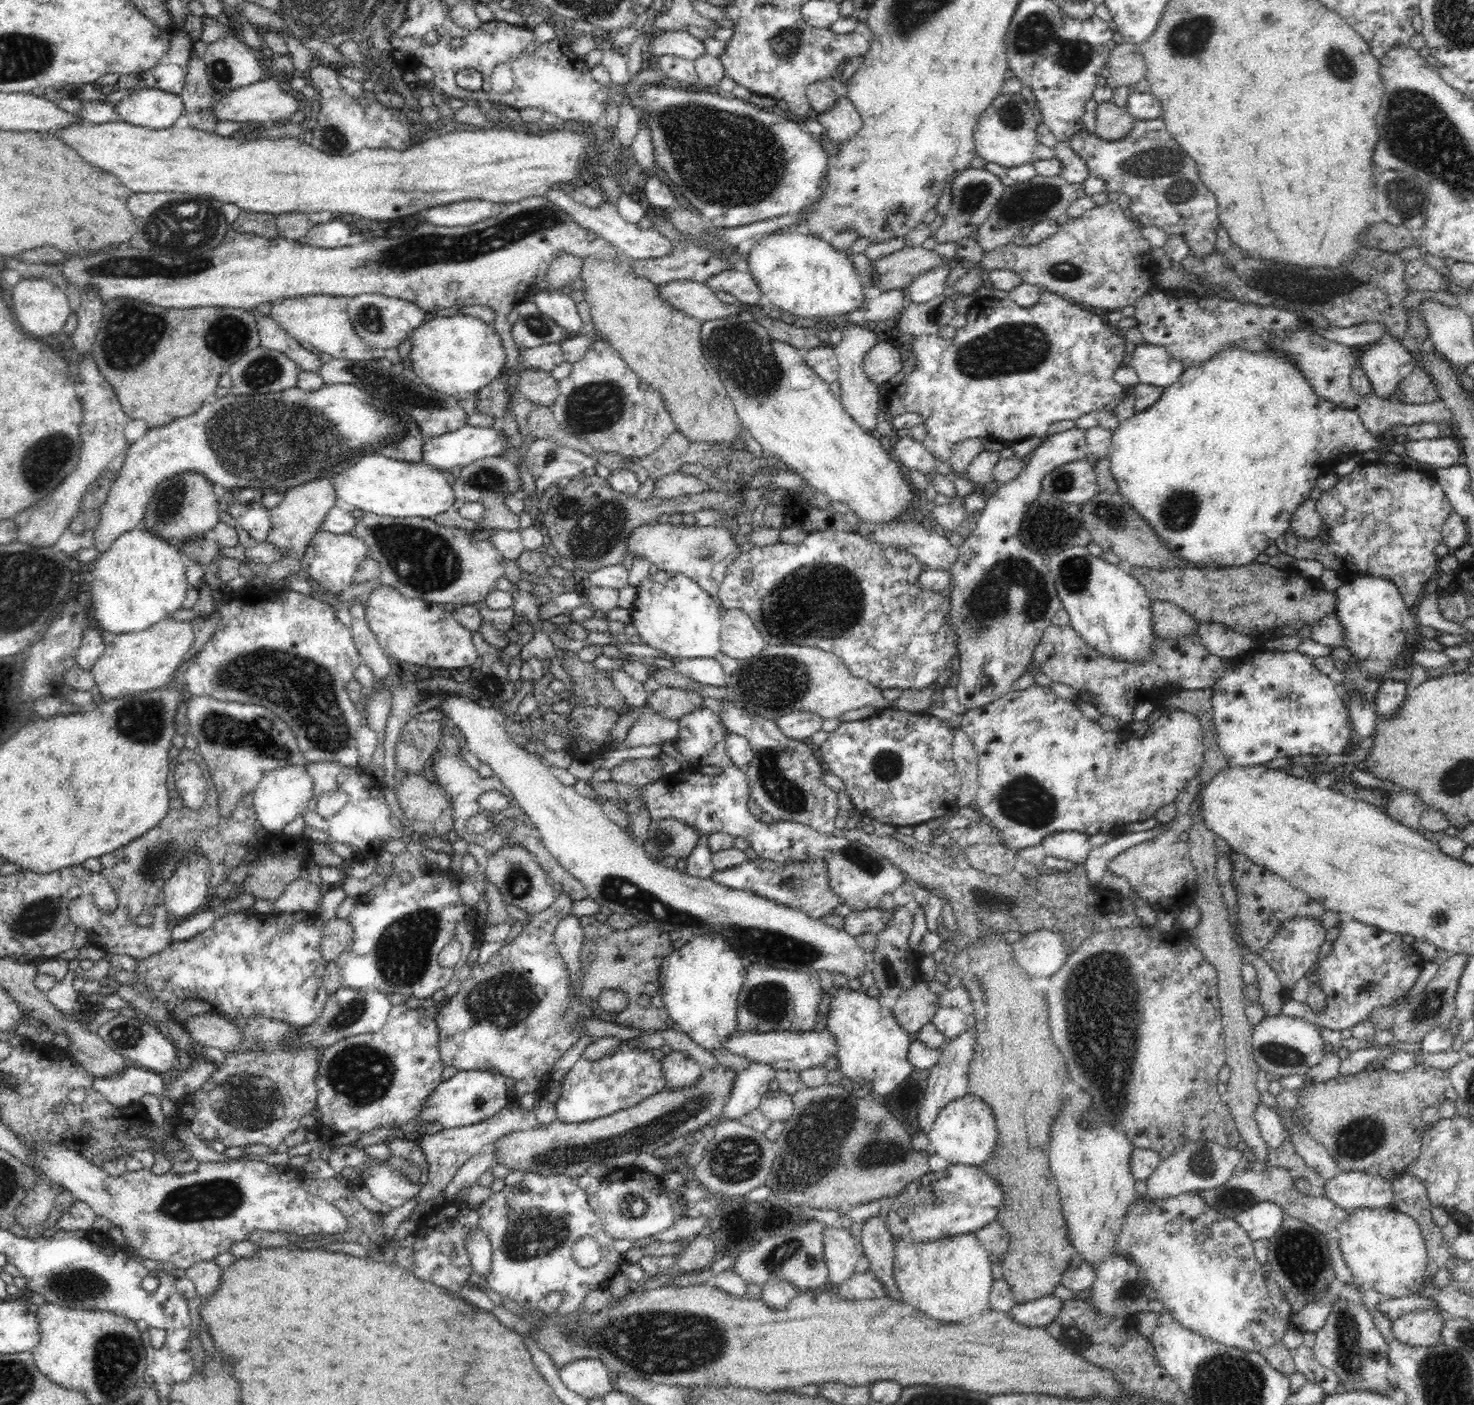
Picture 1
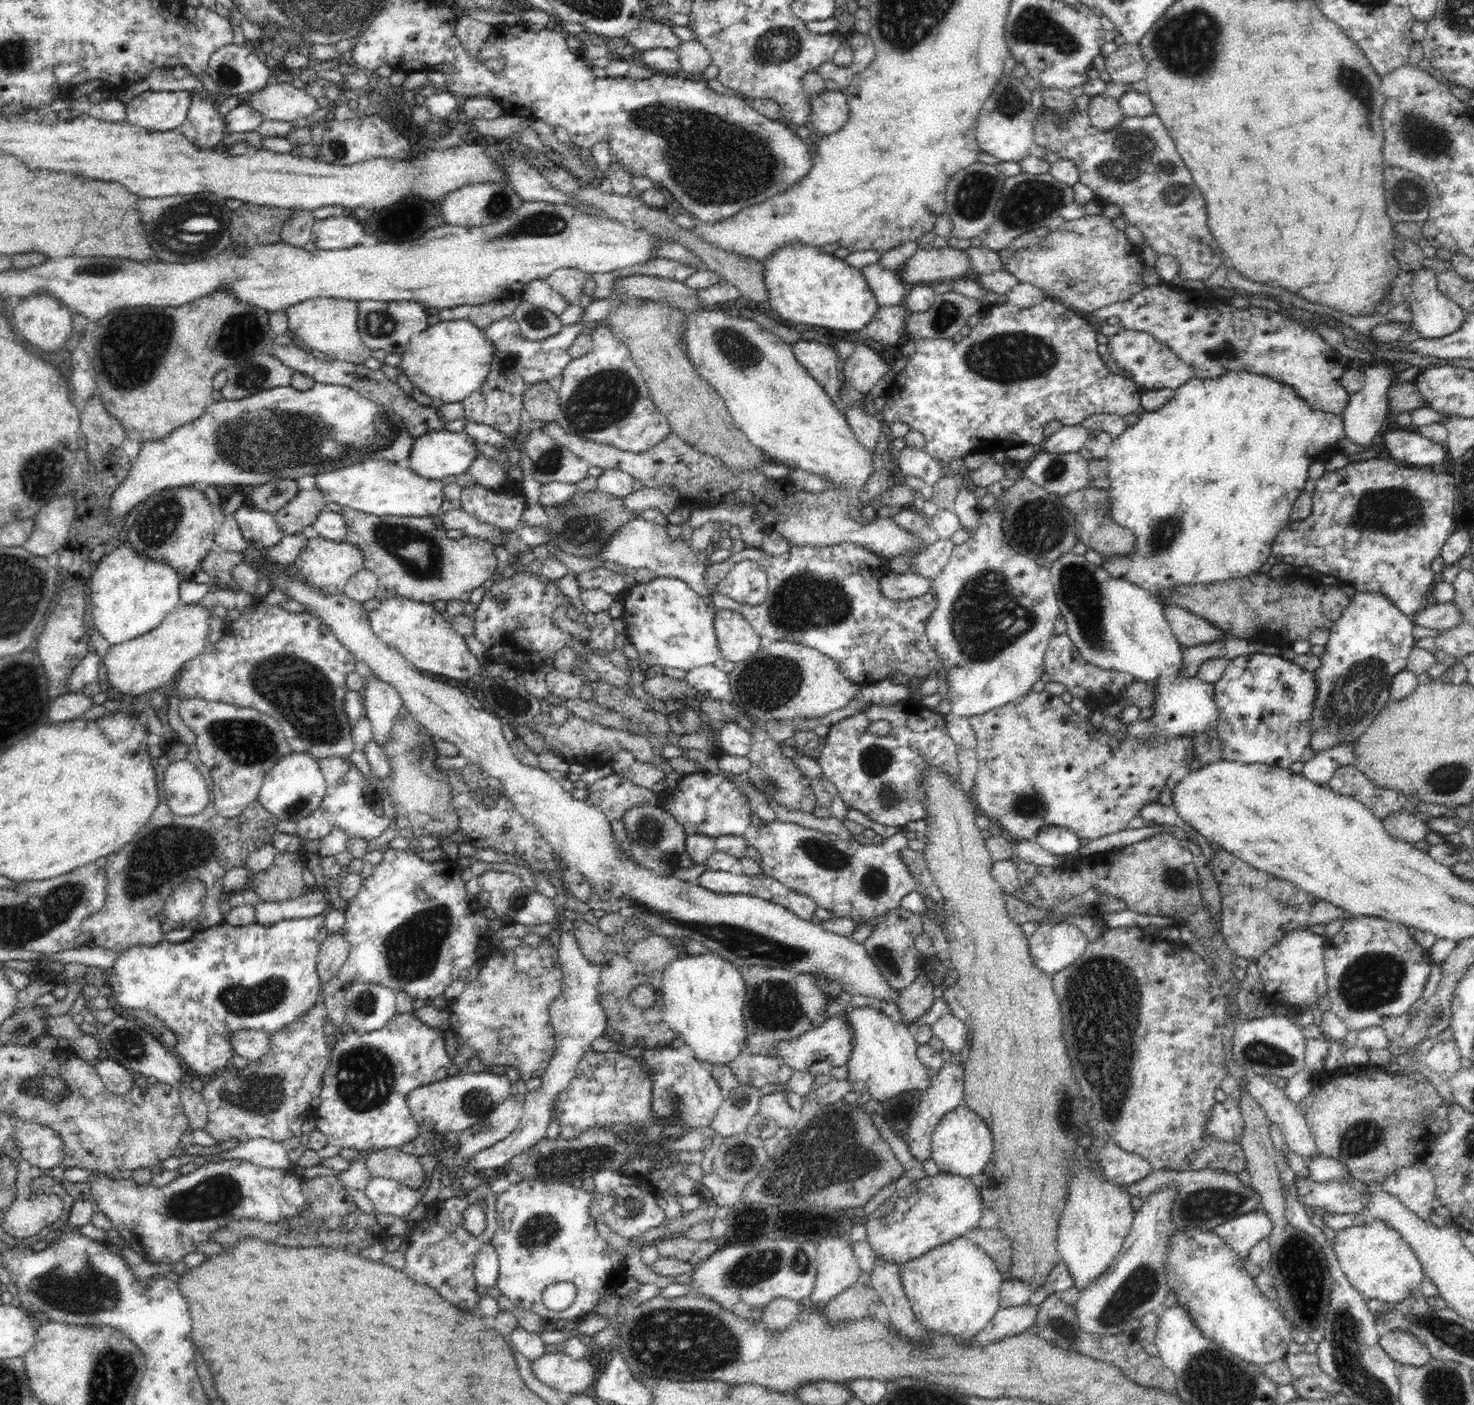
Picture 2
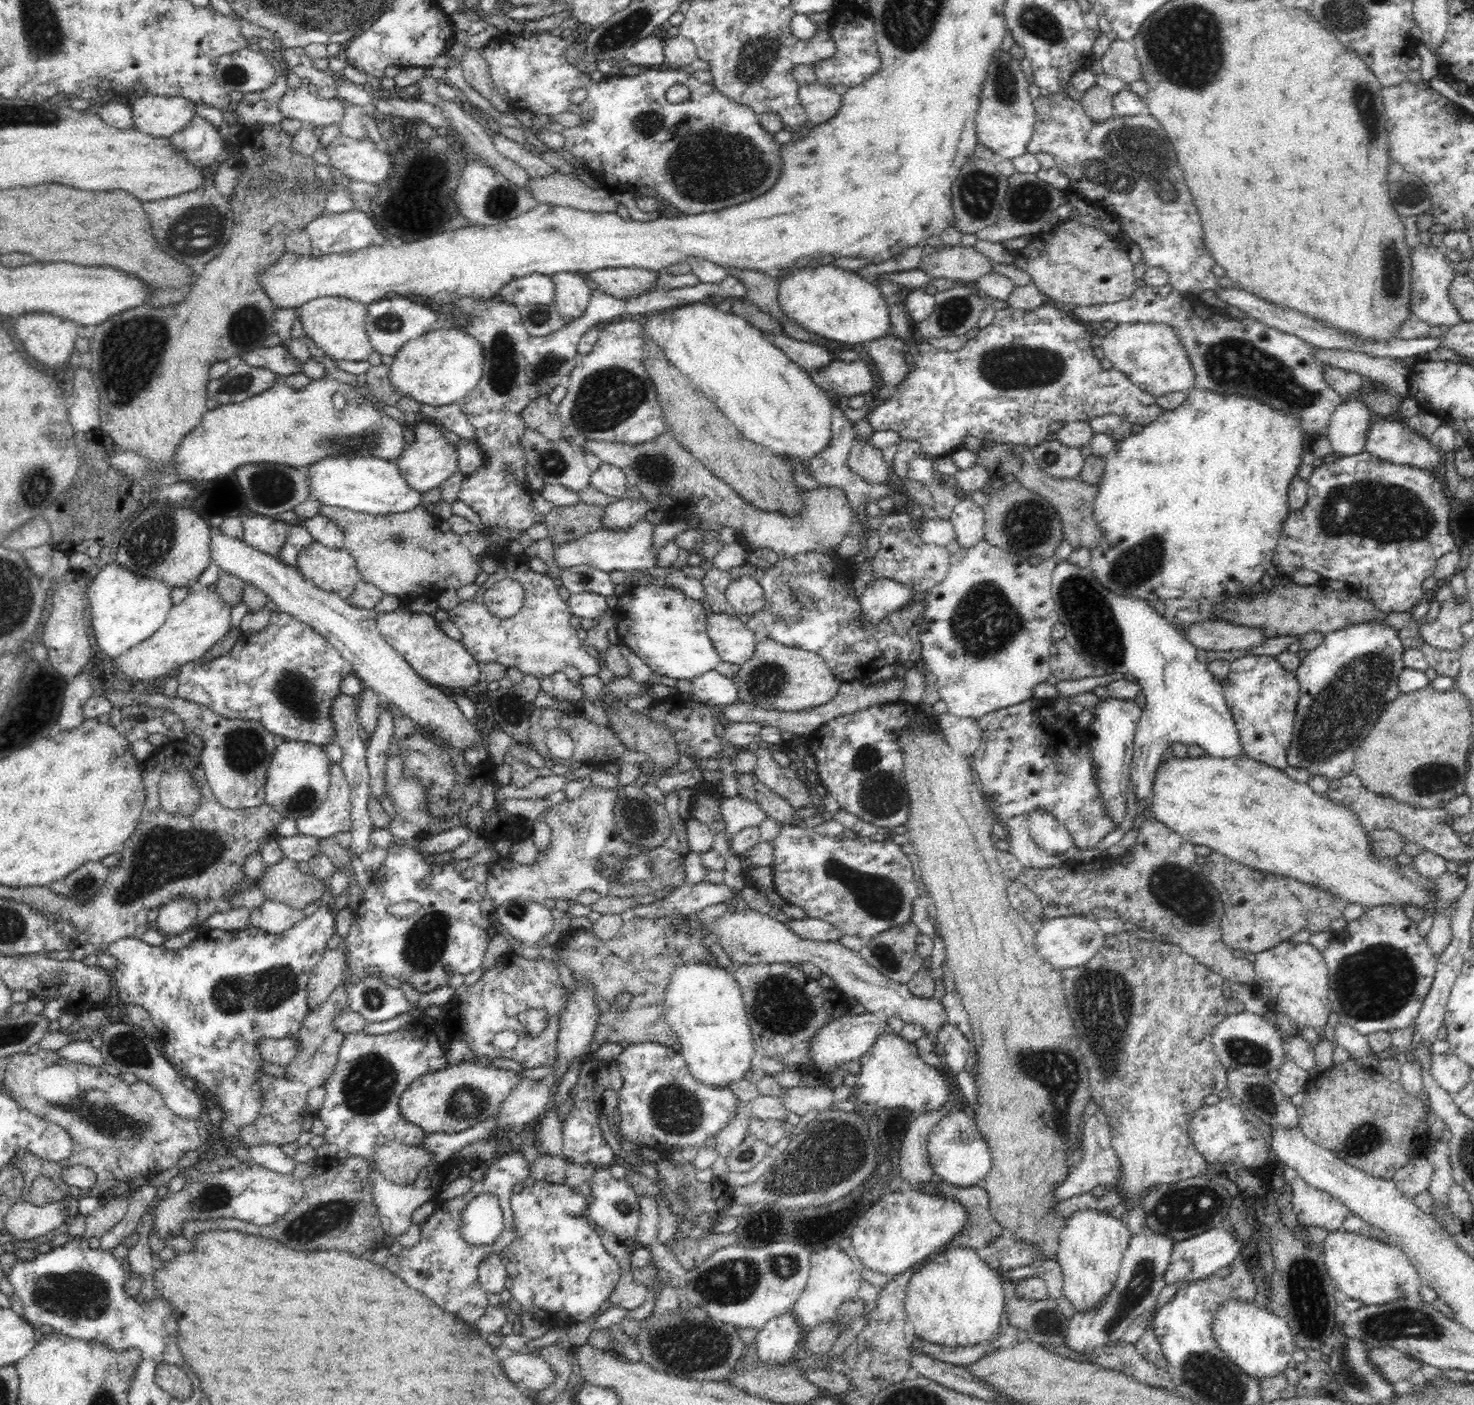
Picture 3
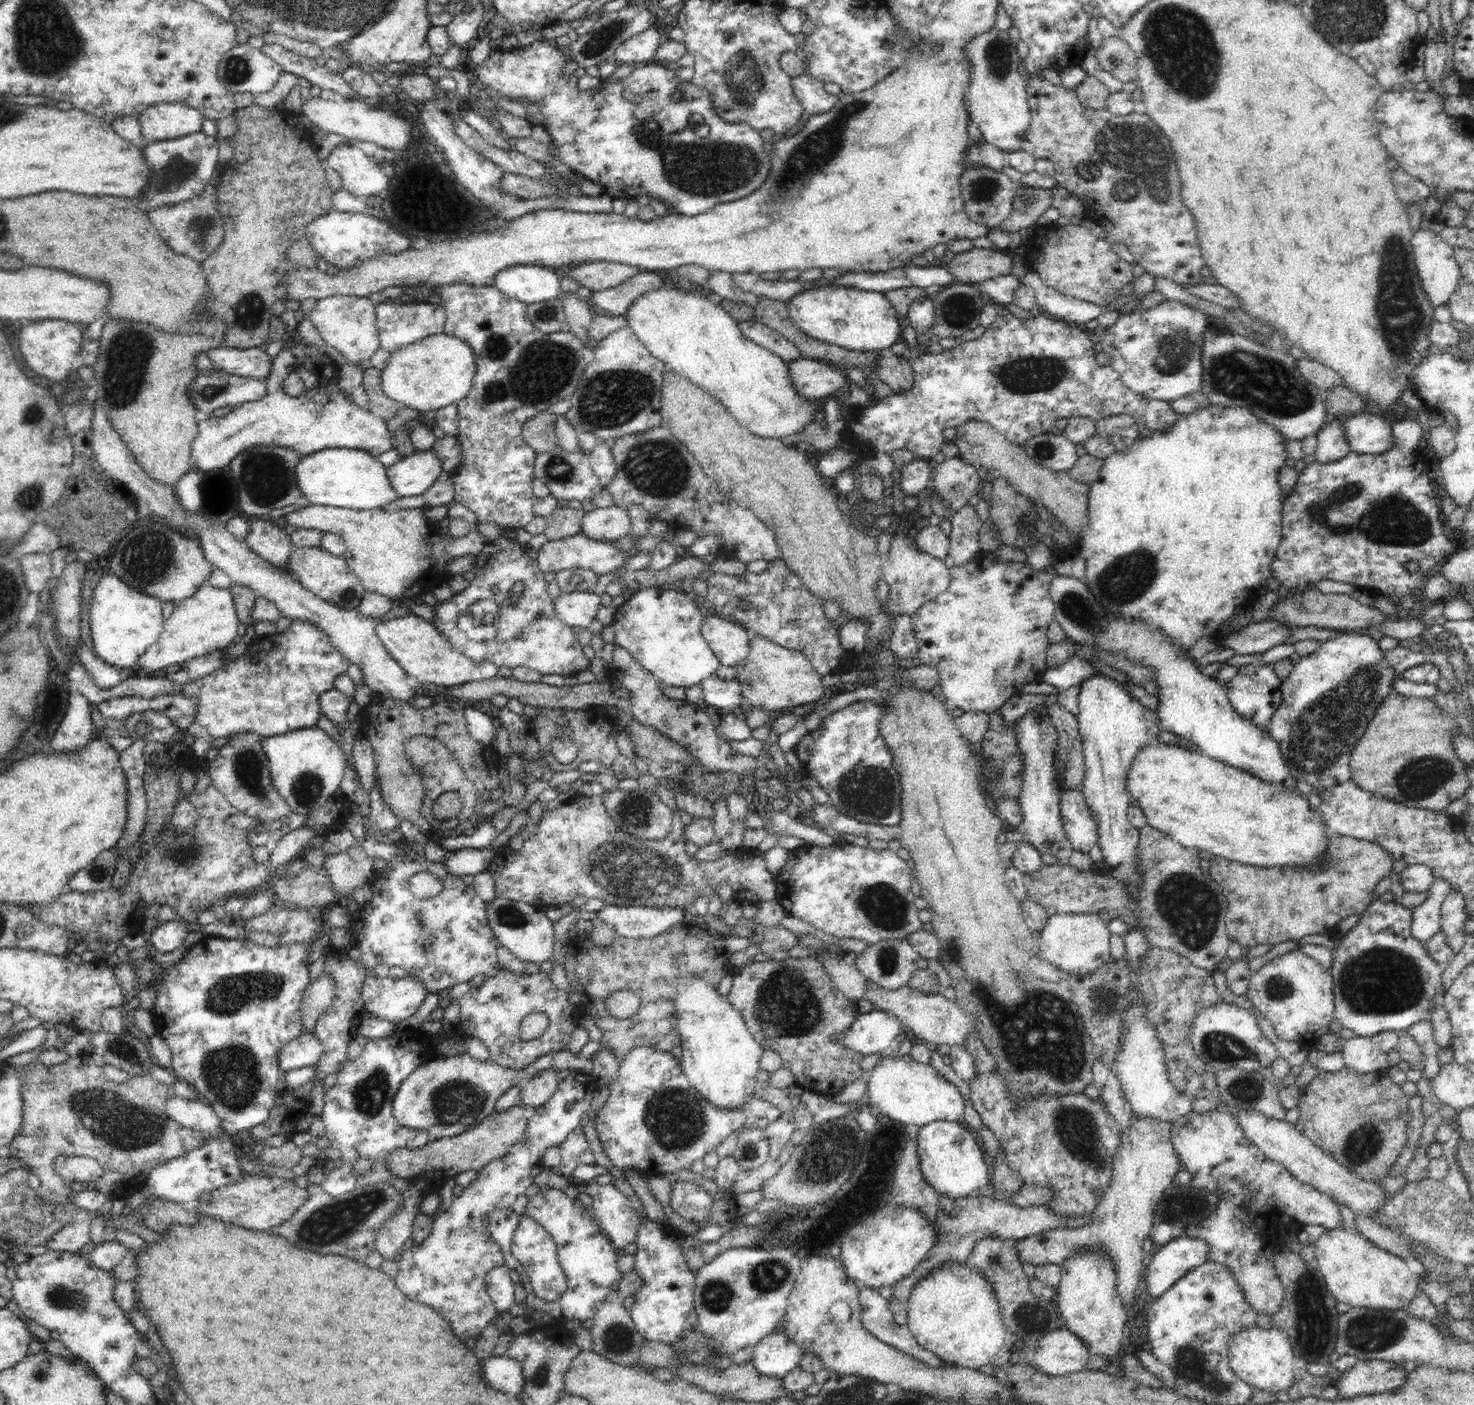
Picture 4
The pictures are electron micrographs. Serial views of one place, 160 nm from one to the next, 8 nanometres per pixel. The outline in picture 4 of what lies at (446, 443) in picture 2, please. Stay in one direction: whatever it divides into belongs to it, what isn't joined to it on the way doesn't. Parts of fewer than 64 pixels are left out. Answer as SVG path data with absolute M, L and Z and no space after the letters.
M431 448L414 450L387 468L390 486L398 496L420 496L443 473L441 458Z

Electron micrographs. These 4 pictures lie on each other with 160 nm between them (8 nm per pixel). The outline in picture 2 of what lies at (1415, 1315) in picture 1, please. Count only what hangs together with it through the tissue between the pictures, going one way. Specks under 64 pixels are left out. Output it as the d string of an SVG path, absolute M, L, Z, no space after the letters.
M1405 1330L1382 1332L1379 1343L1385 1353L1400 1364L1424 1366L1431 1359L1428 1347Z

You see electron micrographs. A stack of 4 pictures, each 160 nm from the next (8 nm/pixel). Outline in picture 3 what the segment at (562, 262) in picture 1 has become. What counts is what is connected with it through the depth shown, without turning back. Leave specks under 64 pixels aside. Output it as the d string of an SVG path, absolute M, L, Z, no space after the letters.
M558 273L551 280L554 282L555 304L564 318L576 319L581 318L587 310L592 290L586 285L586 276L578 273Z

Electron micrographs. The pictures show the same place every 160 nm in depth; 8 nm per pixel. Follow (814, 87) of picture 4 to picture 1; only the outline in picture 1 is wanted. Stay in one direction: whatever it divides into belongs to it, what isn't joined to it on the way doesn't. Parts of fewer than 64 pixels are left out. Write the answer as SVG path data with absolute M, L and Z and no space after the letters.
M838 97L832 108L812 115L822 126L826 136L843 143L861 127L861 116L848 97Z

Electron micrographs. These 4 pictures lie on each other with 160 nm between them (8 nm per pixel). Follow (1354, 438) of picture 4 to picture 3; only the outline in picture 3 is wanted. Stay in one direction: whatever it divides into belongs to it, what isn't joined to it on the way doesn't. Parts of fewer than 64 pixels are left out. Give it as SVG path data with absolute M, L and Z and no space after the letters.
M1374 422L1366 436L1364 450L1379 459L1430 471L1440 462L1440 452L1429 443L1426 436L1398 422Z

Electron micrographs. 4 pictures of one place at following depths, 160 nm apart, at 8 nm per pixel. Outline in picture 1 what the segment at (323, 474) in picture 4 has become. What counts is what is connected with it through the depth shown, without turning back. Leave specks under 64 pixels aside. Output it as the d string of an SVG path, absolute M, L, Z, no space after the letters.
M366 454L354 466L340 472L333 478L334 490L337 498L352 505L354 509L363 510L366 513L374 513L379 517L392 518L431 518L456 507L456 498L453 486L450 486L449 476L441 470L436 470L423 462L404 462L382 456L381 454Z

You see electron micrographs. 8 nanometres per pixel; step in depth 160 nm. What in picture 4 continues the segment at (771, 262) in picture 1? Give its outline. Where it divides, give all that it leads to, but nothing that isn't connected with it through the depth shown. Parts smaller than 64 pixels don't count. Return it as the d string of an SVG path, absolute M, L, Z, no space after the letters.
M821 278L823 284L820 287L802 292L792 298L787 304L789 316L793 324L808 337L827 343L828 345L840 346L841 348L855 352L875 354L878 351L888 350L893 343L902 340L902 329L904 320L898 318L894 306L886 299L884 293L868 292L848 287L836 287L826 285L828 282Z

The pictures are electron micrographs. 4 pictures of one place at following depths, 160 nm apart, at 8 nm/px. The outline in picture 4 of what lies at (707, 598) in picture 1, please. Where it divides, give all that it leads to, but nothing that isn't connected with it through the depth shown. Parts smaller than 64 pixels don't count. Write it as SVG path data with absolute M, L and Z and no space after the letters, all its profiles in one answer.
M659 586L646 587L636 591L616 608L611 623L615 634L613 644L625 648L646 670L649 670L666 686L682 686L686 689L694 684L701 684L703 680L713 676L721 664L702 636L701 622L704 616L696 605L696 599L690 591L679 587L669 590L662 590Z

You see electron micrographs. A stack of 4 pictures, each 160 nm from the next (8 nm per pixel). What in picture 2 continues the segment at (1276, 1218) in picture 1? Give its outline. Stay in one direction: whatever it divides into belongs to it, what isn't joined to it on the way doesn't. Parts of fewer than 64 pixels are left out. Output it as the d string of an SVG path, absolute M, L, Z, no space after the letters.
M1261 1208L1226 1219L1226 1222L1213 1228L1214 1235L1224 1239L1226 1246L1244 1259L1258 1242L1271 1236L1273 1224L1265 1214Z

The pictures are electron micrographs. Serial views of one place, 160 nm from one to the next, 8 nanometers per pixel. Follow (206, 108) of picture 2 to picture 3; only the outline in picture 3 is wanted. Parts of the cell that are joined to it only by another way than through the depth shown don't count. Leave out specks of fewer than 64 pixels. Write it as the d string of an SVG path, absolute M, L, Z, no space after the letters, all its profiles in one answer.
M199 114L192 118L188 126L167 139L183 154L189 164L193 164L196 168L215 167L218 154L225 148L219 130Z

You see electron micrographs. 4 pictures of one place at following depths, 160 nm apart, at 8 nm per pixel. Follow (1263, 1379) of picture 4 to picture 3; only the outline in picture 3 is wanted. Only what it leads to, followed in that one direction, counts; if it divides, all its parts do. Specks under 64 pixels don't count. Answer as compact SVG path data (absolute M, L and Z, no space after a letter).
M1233 1299L1221 1305L1212 1322L1212 1335L1232 1365L1256 1380L1285 1373L1286 1366L1293 1360L1292 1353L1297 1349L1288 1322L1270 1311L1260 1309L1254 1301L1248 1303Z

